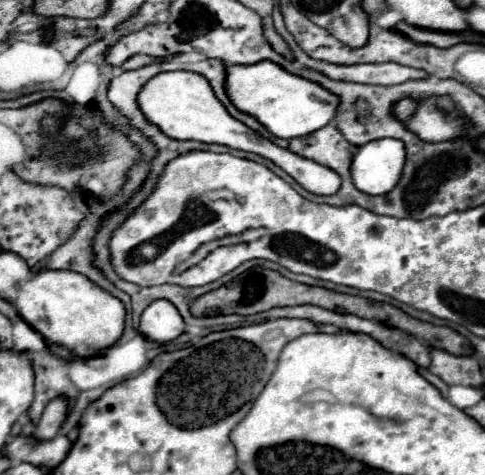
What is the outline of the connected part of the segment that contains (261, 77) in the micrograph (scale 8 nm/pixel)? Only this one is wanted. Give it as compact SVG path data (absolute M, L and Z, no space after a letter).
M263 60L249 66L227 66L225 68L225 92L239 112L253 116L277 138L295 138L311 134L331 122L335 116L335 96L319 84L303 80L301 76L289 74L279 64Z

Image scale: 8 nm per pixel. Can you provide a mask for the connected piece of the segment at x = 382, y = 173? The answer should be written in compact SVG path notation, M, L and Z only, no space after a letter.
M375 140L357 148L351 160L351 178L357 190L377 196L387 194L399 182L405 148L401 140Z

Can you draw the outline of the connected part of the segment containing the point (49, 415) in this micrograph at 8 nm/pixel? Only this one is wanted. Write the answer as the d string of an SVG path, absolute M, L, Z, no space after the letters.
M63 398L59 400L53 400L47 404L35 432L33 432L33 438L37 442L47 442L47 440L53 440L65 420L65 410L67 410L67 402Z

